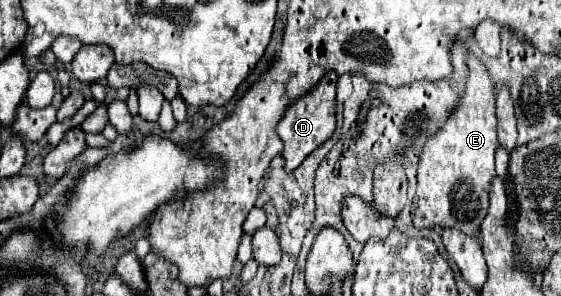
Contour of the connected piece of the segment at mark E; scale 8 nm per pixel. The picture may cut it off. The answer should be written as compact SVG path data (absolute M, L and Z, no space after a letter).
M468 59L470 75L466 93L450 115L446 125L428 139L422 149L418 165L418 187L412 205L412 223L416 229L460 229L466 235L478 233L490 201L490 185L494 171L496 139L496 89L488 77L484 65L476 59Z

